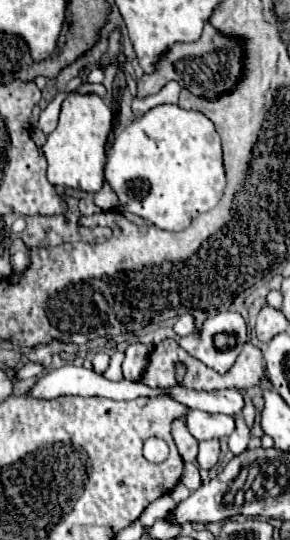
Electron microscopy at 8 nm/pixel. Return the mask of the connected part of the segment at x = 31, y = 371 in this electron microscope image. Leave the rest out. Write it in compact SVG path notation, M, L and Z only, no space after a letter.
M26 363L22 369L18 369L18 379L26 379L26 377L36 377L44 371L46 367L42 363Z

